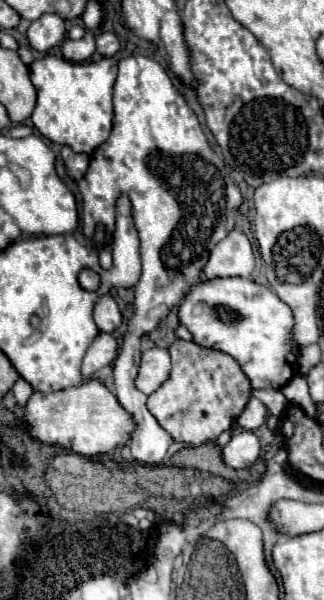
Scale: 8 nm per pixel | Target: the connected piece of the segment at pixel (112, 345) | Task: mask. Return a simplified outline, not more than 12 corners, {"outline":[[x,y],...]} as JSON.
{"outline":[[100,333],[90,345],[82,377],[112,365],[118,355],[118,339]]}

